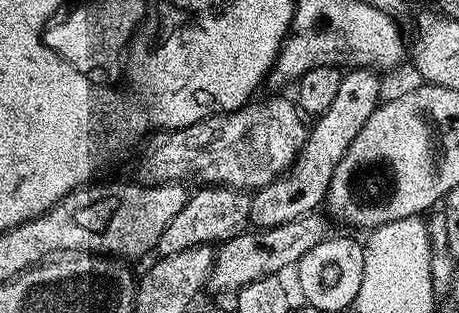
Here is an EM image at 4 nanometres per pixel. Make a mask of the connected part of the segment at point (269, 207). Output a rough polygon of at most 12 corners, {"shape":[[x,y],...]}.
{"shape":[[349,68],[285,177],[252,193],[250,222],[278,227],[325,204],[342,155],[381,104]]}

